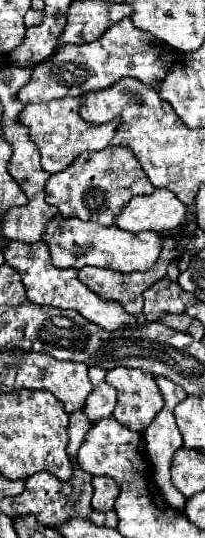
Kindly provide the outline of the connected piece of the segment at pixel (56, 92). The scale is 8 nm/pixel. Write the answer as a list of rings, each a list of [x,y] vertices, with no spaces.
[[[121,19],[111,25],[97,41],[83,45],[61,45],[43,63],[33,67],[31,79],[23,89],[19,89],[17,99],[21,103],[47,103],[61,97],[79,97],[87,91],[101,91],[119,81],[121,77],[135,77],[145,85],[159,85],[171,71],[173,63],[181,57],[179,51],[163,45],[159,39],[151,37],[147,31],[139,31],[133,21]]]

